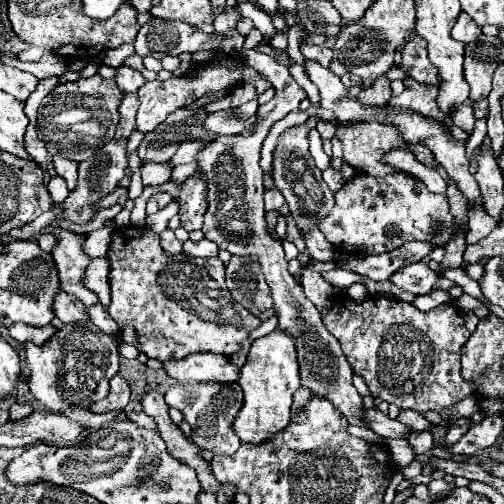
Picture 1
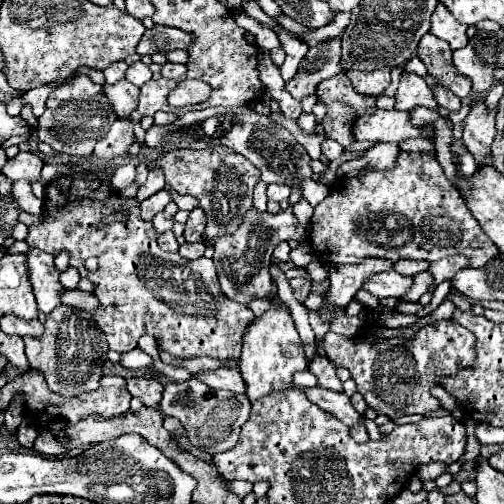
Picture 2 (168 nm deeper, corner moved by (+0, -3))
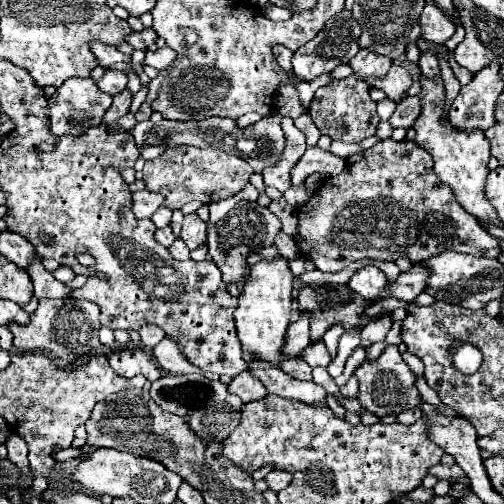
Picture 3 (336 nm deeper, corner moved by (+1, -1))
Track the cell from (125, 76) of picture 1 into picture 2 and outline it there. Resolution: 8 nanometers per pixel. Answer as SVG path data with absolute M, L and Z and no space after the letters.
M121 60L121 62L115 62L113 66L107 66L103 70L103 74L105 74L105 80L109 84L113 84L113 82L119 82L121 78L125 78L125 70L127 70L127 64Z

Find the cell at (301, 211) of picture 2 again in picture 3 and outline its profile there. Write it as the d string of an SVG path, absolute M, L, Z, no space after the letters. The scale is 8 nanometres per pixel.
M308 148L304 156L298 160L298 164L290 172L293 186L301 186L306 180L306 176L320 172L324 178L337 176L346 167L345 159L332 154L330 151L316 148Z

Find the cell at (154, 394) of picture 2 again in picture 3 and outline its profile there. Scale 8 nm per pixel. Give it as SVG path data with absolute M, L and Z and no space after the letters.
M134 346L134 348L126 348L122 352L114 352L108 356L108 362L110 366L124 378L134 378L138 374L146 376L146 380L150 382L156 382L162 372L158 368L158 364L152 360L152 356L140 348L140 346Z

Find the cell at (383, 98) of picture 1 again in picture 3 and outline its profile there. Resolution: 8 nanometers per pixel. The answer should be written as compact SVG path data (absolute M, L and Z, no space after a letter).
M360 50L350 62L348 62L354 70L354 74L360 80L366 78L380 78L388 74L388 68L392 66L392 60L386 56L376 56L370 50Z

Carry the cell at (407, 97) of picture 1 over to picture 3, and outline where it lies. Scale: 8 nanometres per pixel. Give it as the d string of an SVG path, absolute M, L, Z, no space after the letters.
M392 64L388 76L384 80L368 80L368 84L372 88L380 88L386 92L386 96L394 102L400 102L406 98L406 92L408 88L412 86L412 76L410 72L404 68L404 66L398 66L398 64Z

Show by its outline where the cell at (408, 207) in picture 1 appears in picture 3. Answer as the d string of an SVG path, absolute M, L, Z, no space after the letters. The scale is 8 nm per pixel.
M382 140L364 152L360 162L348 164L342 174L326 178L310 200L298 210L298 236L296 242L302 256L314 262L318 270L340 272L348 264L372 258L372 260L396 260L406 256L412 264L424 262L444 250L454 250L472 256L498 256L498 244L484 232L478 218L466 212L454 198L454 192L440 182L432 170L432 156L424 152L416 142Z

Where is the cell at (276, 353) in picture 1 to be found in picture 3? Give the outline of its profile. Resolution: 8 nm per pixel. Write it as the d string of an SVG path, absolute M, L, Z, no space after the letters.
M282 256L272 262L258 262L250 268L246 286L240 292L238 308L234 312L246 364L250 364L252 360L264 360L280 366L286 360L282 350L286 344L286 330L292 318L292 280L294 276Z

